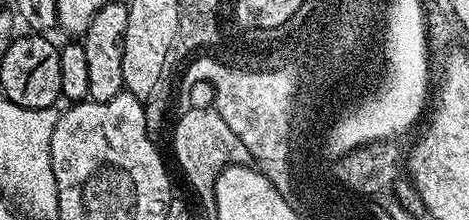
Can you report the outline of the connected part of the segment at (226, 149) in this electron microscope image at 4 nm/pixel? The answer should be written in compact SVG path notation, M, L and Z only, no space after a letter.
M198 106L195 110L186 108L174 126L172 134L172 152L179 168L186 173L190 186L206 201L214 201L214 185L220 172L227 166L251 165L248 148L237 138L236 132L224 124L224 120L213 109Z

